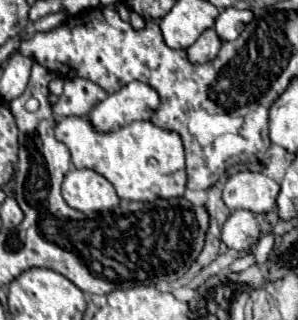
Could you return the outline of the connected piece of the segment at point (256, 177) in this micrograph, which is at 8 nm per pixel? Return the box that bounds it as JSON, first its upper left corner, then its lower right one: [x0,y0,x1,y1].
[223,172,279,214]

